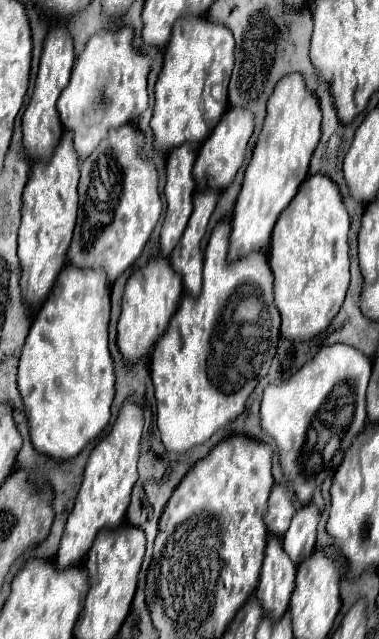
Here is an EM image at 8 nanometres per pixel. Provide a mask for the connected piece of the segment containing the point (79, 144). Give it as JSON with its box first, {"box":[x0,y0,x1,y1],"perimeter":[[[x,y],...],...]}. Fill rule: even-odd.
{"box":[58,26,150,160],"perimeter":[[[124,26],[118,32],[104,30],[94,34],[72,70],[70,84],[62,92],[62,98],[58,98],[62,124],[74,134],[74,150],[80,160],[96,150],[110,128],[132,122],[148,108],[146,76],[150,70],[150,58],[132,48],[132,38],[134,34],[130,26]]]}

